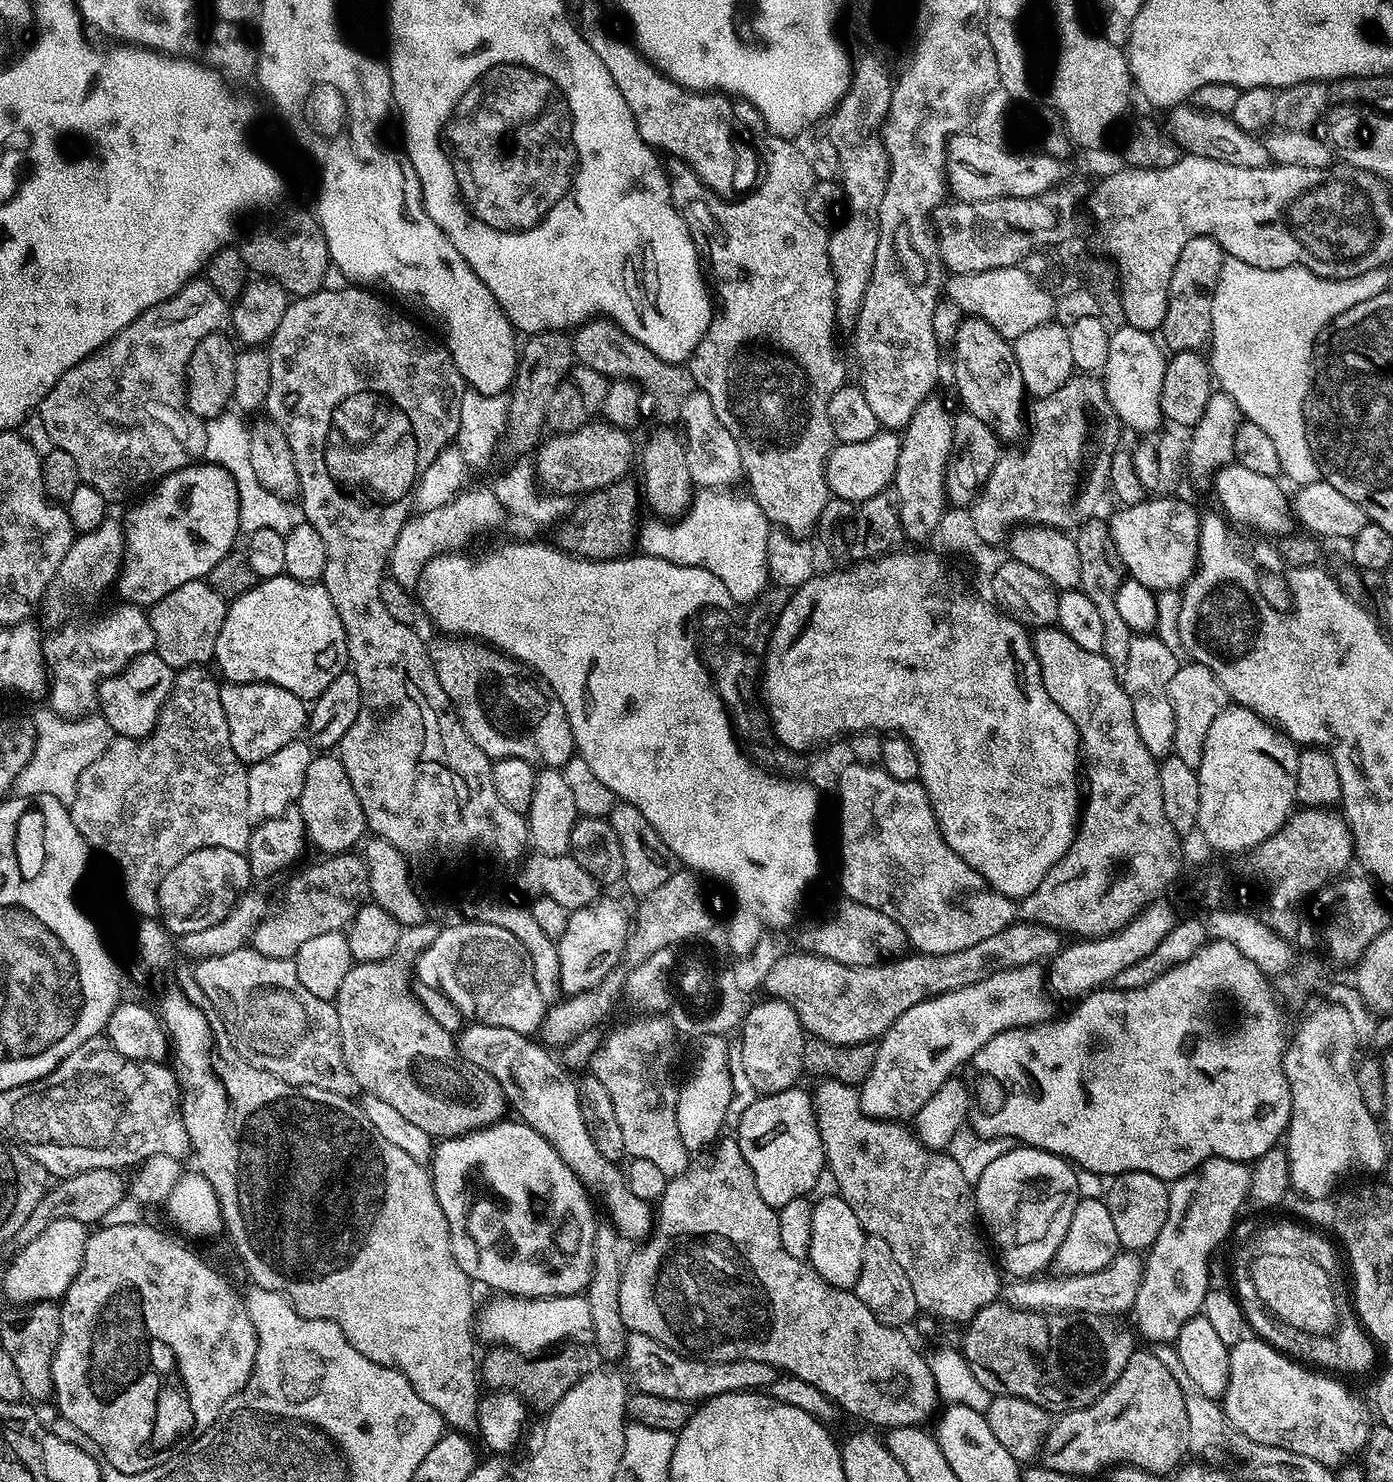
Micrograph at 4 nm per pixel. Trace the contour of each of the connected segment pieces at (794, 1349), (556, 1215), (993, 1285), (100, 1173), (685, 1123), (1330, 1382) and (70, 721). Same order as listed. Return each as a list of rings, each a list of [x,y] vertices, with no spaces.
[[[720,1138],[707,1150],[701,1151],[695,1158],[689,1159],[688,1169],[682,1174],[671,1177],[667,1181],[662,1199],[659,1201],[658,1219],[647,1240],[639,1245],[640,1248],[632,1257],[623,1261],[620,1270],[620,1289],[618,1290],[618,1306],[622,1310],[622,1322],[628,1327],[629,1332],[650,1334],[662,1346],[666,1346],[675,1352],[681,1352],[694,1360],[708,1360],[714,1362],[734,1362],[735,1360],[754,1360],[766,1362],[781,1370],[789,1376],[797,1376],[805,1382],[818,1387],[826,1396],[843,1412],[849,1412],[868,1424],[877,1424],[881,1430],[889,1428],[911,1428],[923,1425],[923,1420],[932,1416],[932,1411],[938,1405],[936,1387],[934,1386],[934,1374],[927,1355],[923,1356],[910,1341],[903,1335],[899,1328],[891,1328],[889,1324],[878,1322],[866,1306],[856,1297],[855,1291],[846,1288],[830,1286],[814,1271],[807,1260],[793,1258],[782,1250],[782,1238],[778,1235],[778,1211],[771,1208],[758,1194],[758,1186],[754,1182],[754,1174],[742,1158],[740,1147],[735,1138]]]
[[[511,1119],[479,1132],[441,1139],[435,1145],[430,1175],[438,1206],[446,1214],[452,1253],[469,1280],[493,1288],[496,1294],[533,1298],[581,1295],[592,1277],[592,1247],[598,1227],[590,1193],[542,1134]]]
[[[825,1079],[817,1084],[820,1085],[814,1091],[816,1121],[827,1171],[832,1171],[836,1179],[835,1191],[848,1203],[850,1210],[854,1210],[867,1235],[882,1238],[889,1244],[898,1266],[902,1266],[906,1278],[910,1278],[917,1309],[941,1322],[967,1322],[986,1306],[997,1303],[999,1296],[996,1295],[1002,1292],[1002,1272],[978,1223],[974,1186],[966,1182],[958,1162],[954,1162],[947,1151],[927,1148],[911,1127],[864,1115],[853,1085]]]
[[[95,1168],[57,1179],[49,1187],[42,1202],[38,1202],[38,1206],[34,1206],[30,1218],[26,1218],[26,1222],[22,1222],[18,1234],[12,1236],[11,1247],[14,1246],[13,1249],[19,1250],[30,1246],[30,1242],[34,1242],[34,1238],[38,1238],[38,1234],[42,1234],[42,1230],[46,1230],[46,1226],[50,1226],[50,1222],[73,1220],[82,1222],[86,1226],[99,1225],[101,1221],[108,1218],[103,1218],[103,1216],[110,1215],[119,1206],[120,1199],[126,1196],[126,1184],[125,1181],[123,1184],[120,1176],[119,1171],[111,1168]]]
[[[708,1034],[703,1039],[692,1073],[684,1085],[682,1083],[679,1085],[676,1093],[678,1134],[682,1138],[682,1146],[686,1146],[692,1154],[707,1149],[723,1133],[720,1131],[725,1131],[726,1106],[730,1104],[732,1097],[728,1061],[729,1041],[724,1041],[727,1039],[720,1034]]]
[[[1243,1338],[1230,1348],[1230,1374],[1228,1385],[1222,1397],[1222,1407],[1230,1422],[1246,1438],[1262,1442],[1266,1446],[1282,1446],[1282,1450],[1294,1450],[1294,1454],[1306,1454],[1314,1462],[1329,1466],[1343,1465],[1347,1456],[1363,1453],[1368,1437],[1370,1419],[1364,1408],[1339,1384],[1339,1379],[1328,1374],[1321,1374],[1311,1367],[1280,1353],[1272,1348],[1267,1339]]]
[[[45,710],[34,716],[36,745],[26,766],[16,775],[15,795],[37,796],[50,794],[62,803],[71,805],[78,790],[78,778],[90,762],[99,758],[113,740],[112,727],[99,714],[84,714],[79,718],[69,718],[58,712]]]

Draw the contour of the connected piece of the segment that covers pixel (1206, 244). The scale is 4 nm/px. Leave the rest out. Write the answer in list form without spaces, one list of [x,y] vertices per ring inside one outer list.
[[[1209,236],[1190,238],[1190,242],[1182,246],[1182,254],[1178,254],[1178,263],[1174,265],[1174,274],[1170,274],[1168,305],[1162,329],[1162,344],[1169,353],[1199,353],[1209,347],[1212,338],[1214,290],[1218,286],[1225,259],[1226,253]]]

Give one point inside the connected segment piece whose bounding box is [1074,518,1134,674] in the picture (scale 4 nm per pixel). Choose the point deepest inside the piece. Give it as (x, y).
(1103, 571)

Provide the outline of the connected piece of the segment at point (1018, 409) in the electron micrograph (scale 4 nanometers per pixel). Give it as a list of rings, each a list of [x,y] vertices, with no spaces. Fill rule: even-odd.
[[[966,318],[958,330],[955,352],[956,392],[964,403],[963,411],[974,414],[974,418],[982,418],[1001,442],[1023,437],[1026,432],[1026,393],[1012,344],[1004,340],[990,322]]]

